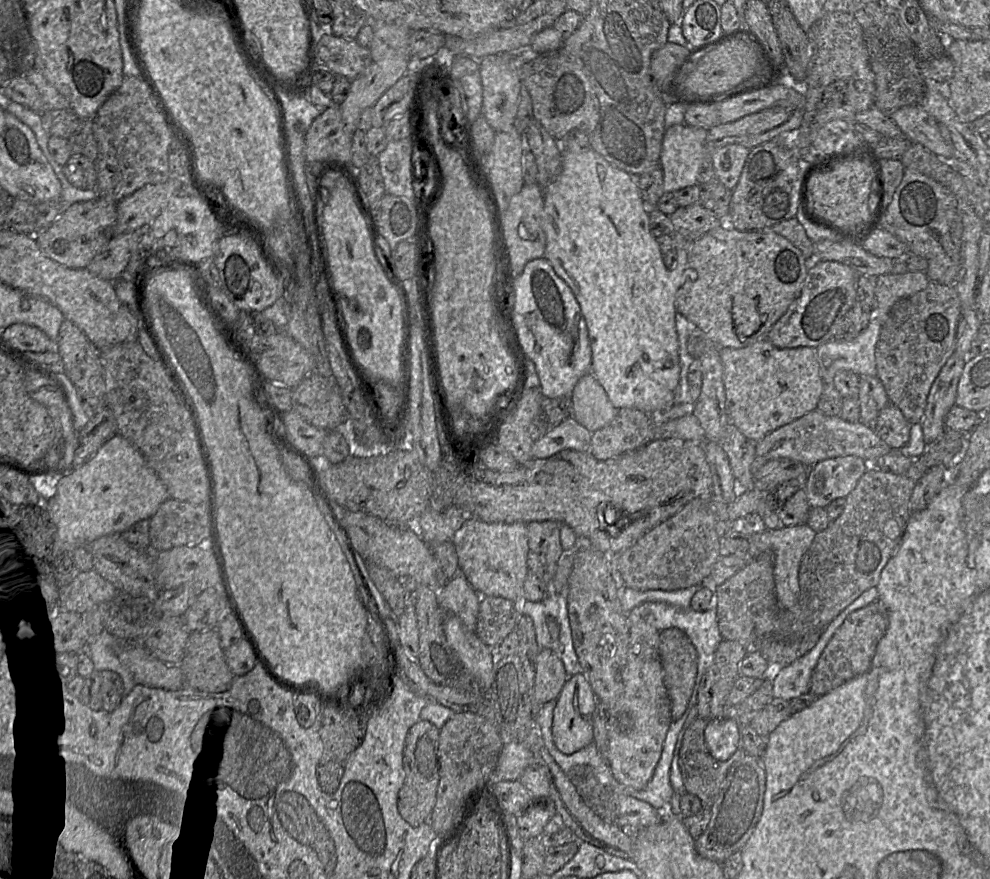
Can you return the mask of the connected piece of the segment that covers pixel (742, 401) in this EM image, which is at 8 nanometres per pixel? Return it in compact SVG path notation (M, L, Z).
M692 326L686 345L694 359L704 354L719 354L723 364L726 414L745 438L754 443L817 409L824 382L819 373L816 348L780 349L766 337L741 349L720 347L696 326Z

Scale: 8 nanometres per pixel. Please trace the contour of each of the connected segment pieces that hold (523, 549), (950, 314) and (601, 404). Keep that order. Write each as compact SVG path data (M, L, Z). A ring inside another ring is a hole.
M471 518L456 531L452 543L458 556L459 570L481 596L503 597L514 602L523 600L523 585L529 575L527 524L489 524Z
M930 281L924 290L896 302L886 316L875 347L877 378L881 381L889 402L901 410L910 424L920 424L931 385L955 351L960 318L961 302L956 288L934 281Z
M593 373L582 376L570 396L571 416L591 433L608 425L618 413Z

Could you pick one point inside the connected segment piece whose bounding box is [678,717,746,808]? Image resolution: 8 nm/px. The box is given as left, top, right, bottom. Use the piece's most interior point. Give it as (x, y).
(702, 775)

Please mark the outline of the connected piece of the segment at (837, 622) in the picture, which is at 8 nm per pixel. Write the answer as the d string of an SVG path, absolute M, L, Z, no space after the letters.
M878 589L864 591L823 631L816 645L804 656L785 667L768 666L766 676L773 679L773 697L790 701L810 691L811 675L824 648L852 612L878 600Z

